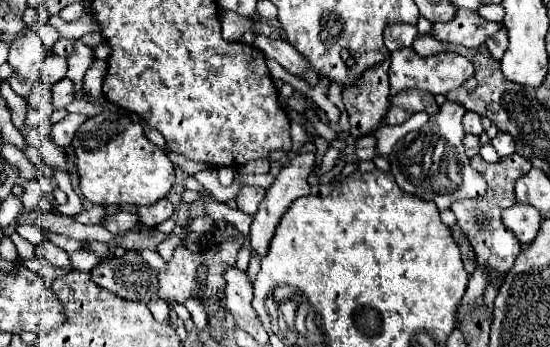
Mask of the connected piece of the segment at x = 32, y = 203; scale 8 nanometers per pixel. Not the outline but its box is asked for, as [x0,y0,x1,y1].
[20,180,46,212]

